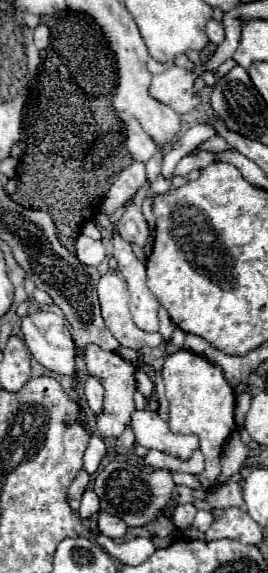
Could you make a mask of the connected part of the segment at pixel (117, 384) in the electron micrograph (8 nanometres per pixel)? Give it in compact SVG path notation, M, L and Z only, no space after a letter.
M98 345L86 347L86 369L104 385L104 415L98 417L98 429L102 437L118 437L124 427L130 425L130 415L134 409L134 391L136 391L136 367L122 359L116 351L104 351Z

